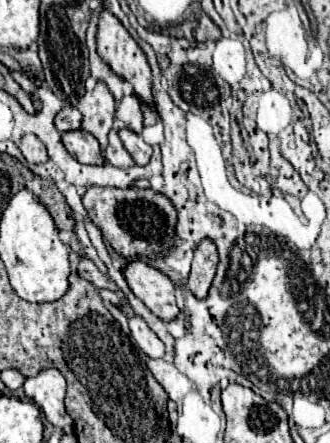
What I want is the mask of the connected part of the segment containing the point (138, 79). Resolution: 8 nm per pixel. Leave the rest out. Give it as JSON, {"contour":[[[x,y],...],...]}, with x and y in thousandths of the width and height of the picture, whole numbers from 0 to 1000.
{"contour":[[[318,14],[300,32],[300,68],[294,68],[294,117],[300,126],[336,149],[336,158],[391,181],[409,199],[409,217],[445,235],[464,235],[464,217],[458,217],[458,153],[445,144],[445,126],[439,117],[421,108],[421,99],[397,86],[397,77],[385,72],[385,63],[361,50],[361,41],[348,32],[336,32]]]}

